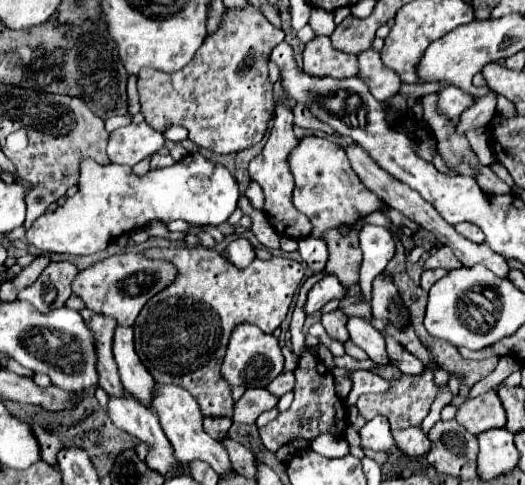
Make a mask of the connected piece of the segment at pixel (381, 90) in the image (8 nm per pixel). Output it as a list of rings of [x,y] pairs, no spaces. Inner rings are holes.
[[[370,48],[370,50],[362,52],[362,54],[358,54],[358,62],[360,62],[358,78],[362,78],[368,84],[372,96],[378,102],[384,104],[386,100],[390,100],[392,96],[398,94],[402,80],[400,80],[400,76],[394,70],[390,70],[382,62],[380,52]]]

